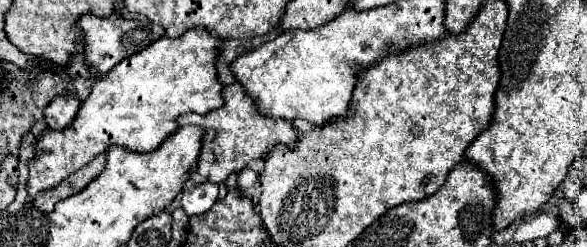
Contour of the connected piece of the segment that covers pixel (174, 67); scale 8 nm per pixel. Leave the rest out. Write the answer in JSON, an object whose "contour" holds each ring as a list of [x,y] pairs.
{"contour":[[[194,28],[180,38],[166,38],[162,36],[154,44],[146,46],[142,52],[136,52],[134,56],[118,62],[102,80],[96,80],[92,86],[90,96],[82,102],[80,112],[72,120],[70,126],[64,130],[52,130],[46,128],[44,134],[36,140],[36,156],[28,162],[28,184],[26,192],[30,198],[34,198],[38,192],[50,190],[58,186],[64,178],[86,166],[96,154],[106,152],[110,146],[122,146],[130,152],[150,152],[162,144],[166,136],[170,136],[178,126],[176,118],[186,112],[198,112],[206,114],[222,106],[222,86],[216,76],[216,48],[220,40],[212,38],[208,32],[202,32],[202,28]]]}

